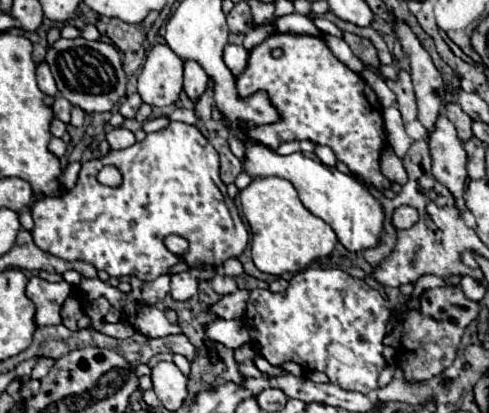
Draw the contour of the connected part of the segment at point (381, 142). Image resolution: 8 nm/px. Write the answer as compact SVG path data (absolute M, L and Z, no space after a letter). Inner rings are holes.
M273 32L249 52L247 68L237 76L235 84L239 98L249 98L261 90L267 92L279 112L279 120L273 124L241 124L251 142L265 144L269 150L277 150L283 142L291 140L311 140L329 146L337 160L343 162L359 182L379 192L391 190L391 180L383 176L379 162L387 146L383 106L373 88L333 56L323 38ZM277 48L283 50L279 58L273 56Z

